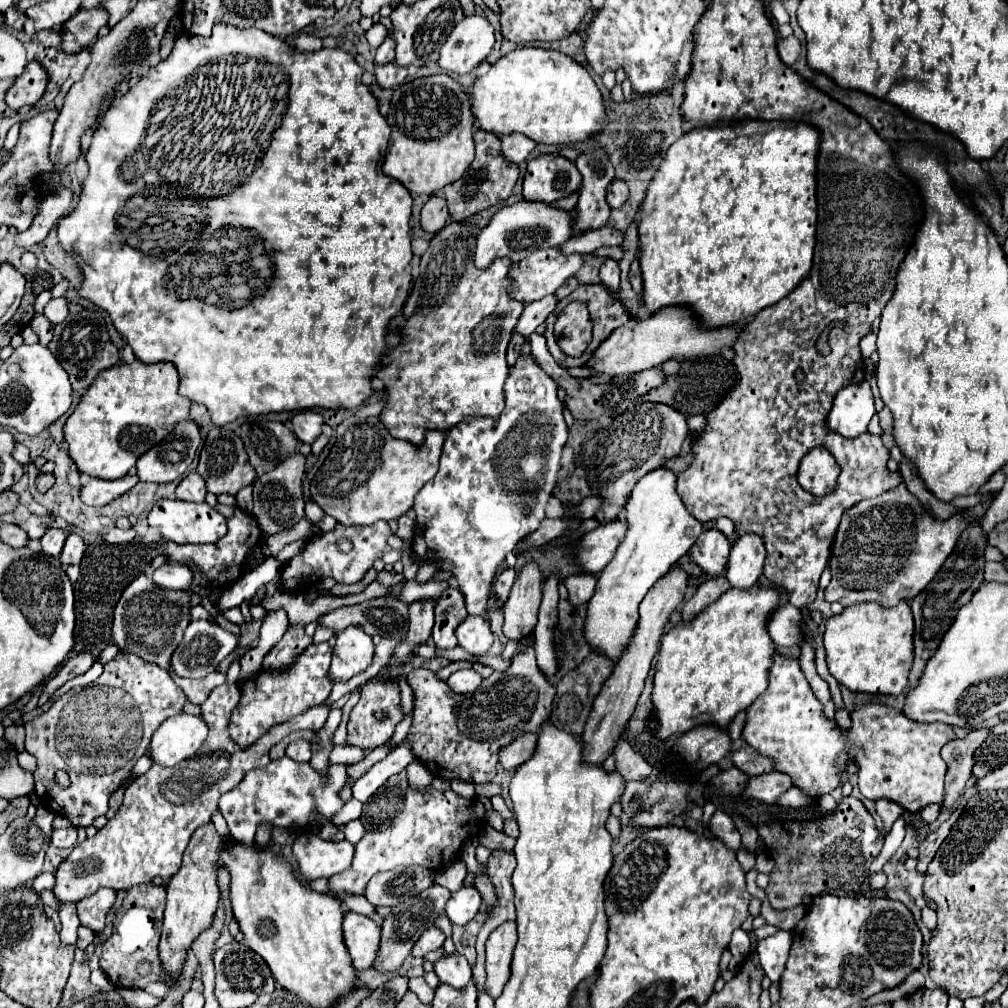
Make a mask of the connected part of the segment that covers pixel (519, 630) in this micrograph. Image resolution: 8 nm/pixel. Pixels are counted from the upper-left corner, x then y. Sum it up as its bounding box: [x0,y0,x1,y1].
[504,564,542,640]

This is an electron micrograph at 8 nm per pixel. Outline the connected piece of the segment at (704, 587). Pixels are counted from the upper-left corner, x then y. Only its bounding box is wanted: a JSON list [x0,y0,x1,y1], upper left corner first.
[682,576,732,622]

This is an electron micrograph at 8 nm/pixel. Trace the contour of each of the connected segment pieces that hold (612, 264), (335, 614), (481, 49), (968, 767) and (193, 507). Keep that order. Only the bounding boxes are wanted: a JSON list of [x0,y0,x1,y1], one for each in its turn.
[[600,258,620,298],[318,598,408,640],[440,16,494,74],[942,730,984,808],[148,500,228,544]]

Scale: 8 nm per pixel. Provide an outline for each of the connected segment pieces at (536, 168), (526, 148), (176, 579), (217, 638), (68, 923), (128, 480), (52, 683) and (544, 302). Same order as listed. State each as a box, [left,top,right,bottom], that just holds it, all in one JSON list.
[[524,154,580,202],[502,134,536,164],[154,562,192,588],[170,620,240,678],[58,902,80,944],[80,474,138,506],[38,652,96,706],[514,296,556,336]]

